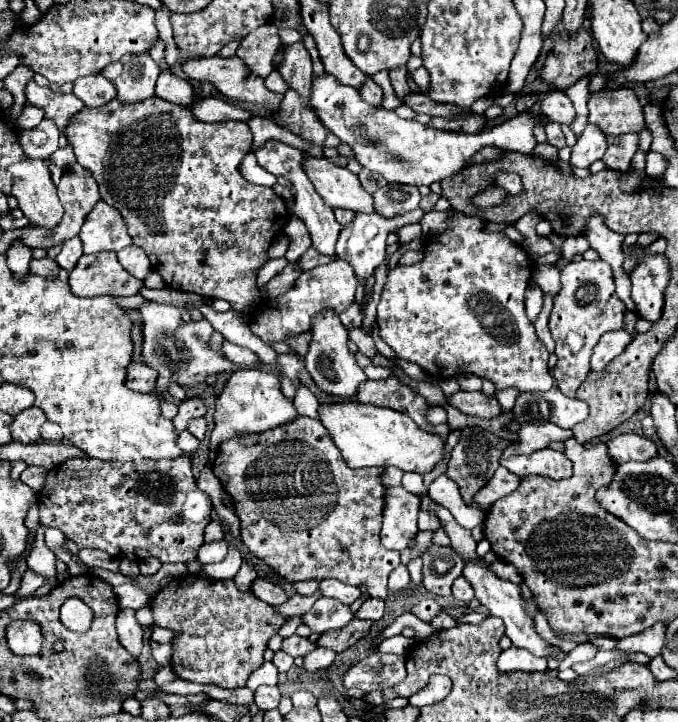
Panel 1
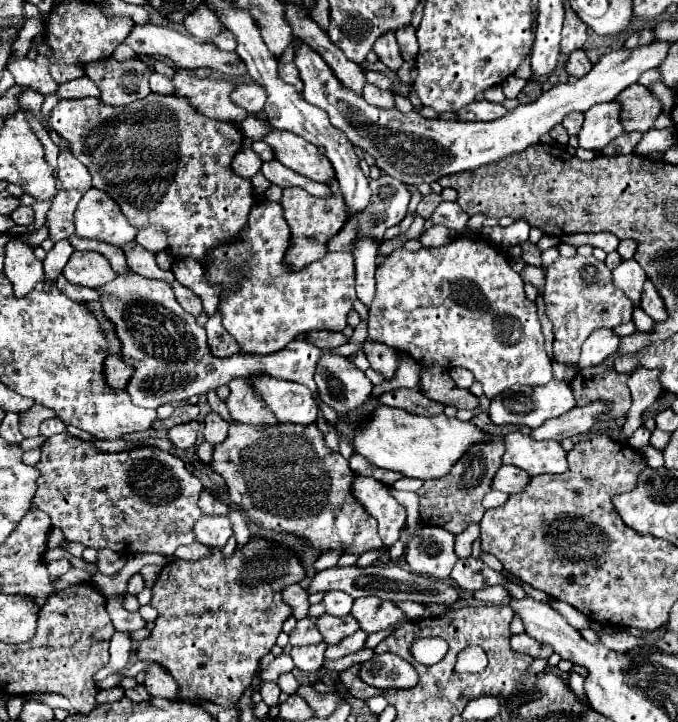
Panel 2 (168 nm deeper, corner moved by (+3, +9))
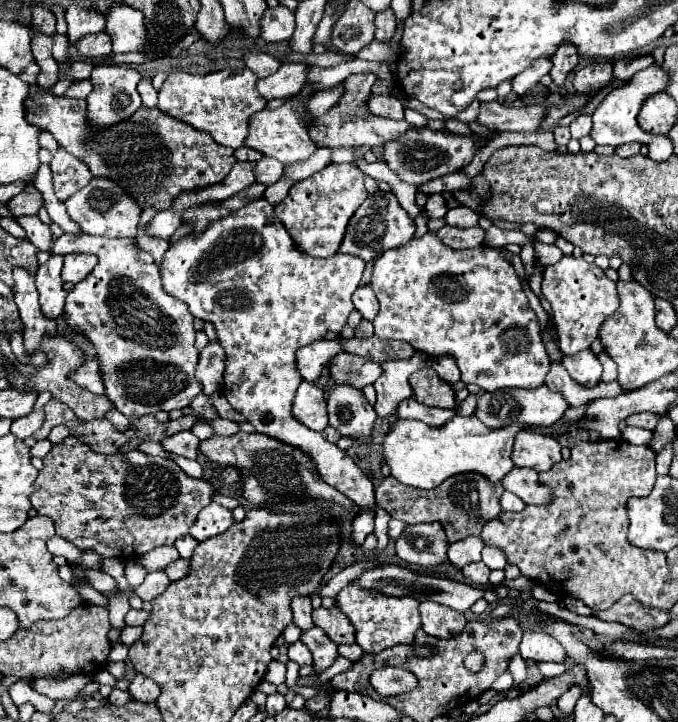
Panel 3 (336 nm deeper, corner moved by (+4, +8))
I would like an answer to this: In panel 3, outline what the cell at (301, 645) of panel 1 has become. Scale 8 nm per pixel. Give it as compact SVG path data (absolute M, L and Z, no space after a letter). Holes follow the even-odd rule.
M317 626L311 628L311 630L305 630L301 634L301 642L313 652L313 660L315 660L313 662L313 672L315 674L321 674L323 670L327 670L335 662L335 658L339 656L337 644Z

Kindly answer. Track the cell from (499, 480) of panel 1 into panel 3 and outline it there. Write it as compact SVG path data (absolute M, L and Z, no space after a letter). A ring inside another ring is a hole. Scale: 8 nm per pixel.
M513 468L503 478L503 488L517 494L525 504L545 506L553 502L553 490L539 482L539 474L531 468Z

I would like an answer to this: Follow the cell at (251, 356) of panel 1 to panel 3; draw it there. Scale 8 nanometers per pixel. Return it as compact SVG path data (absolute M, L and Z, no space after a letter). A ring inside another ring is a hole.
M219 342L207 344L199 354L199 364L195 370L195 378L199 380L203 394L211 396L223 390L223 348Z

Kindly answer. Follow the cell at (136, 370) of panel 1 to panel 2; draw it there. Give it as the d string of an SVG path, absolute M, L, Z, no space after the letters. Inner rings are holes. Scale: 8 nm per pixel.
M120 353L108 355L104 361L104 375L114 389L126 389L134 375L134 367L128 365Z

